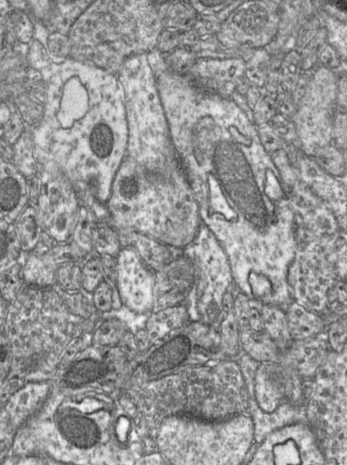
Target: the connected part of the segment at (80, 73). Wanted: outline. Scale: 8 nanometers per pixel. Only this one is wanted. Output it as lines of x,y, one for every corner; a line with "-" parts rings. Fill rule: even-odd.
33,40
29,45
27,64
31,69
40,72
47,92
43,118
37,126
30,127
33,136
34,157
38,165
43,165
48,161
56,162
73,183
76,192
77,188
92,188
93,186
96,198
107,204
111,196
115,174
126,157
128,143
124,94
117,74
72,57
64,60
52,60
46,47
37,40

